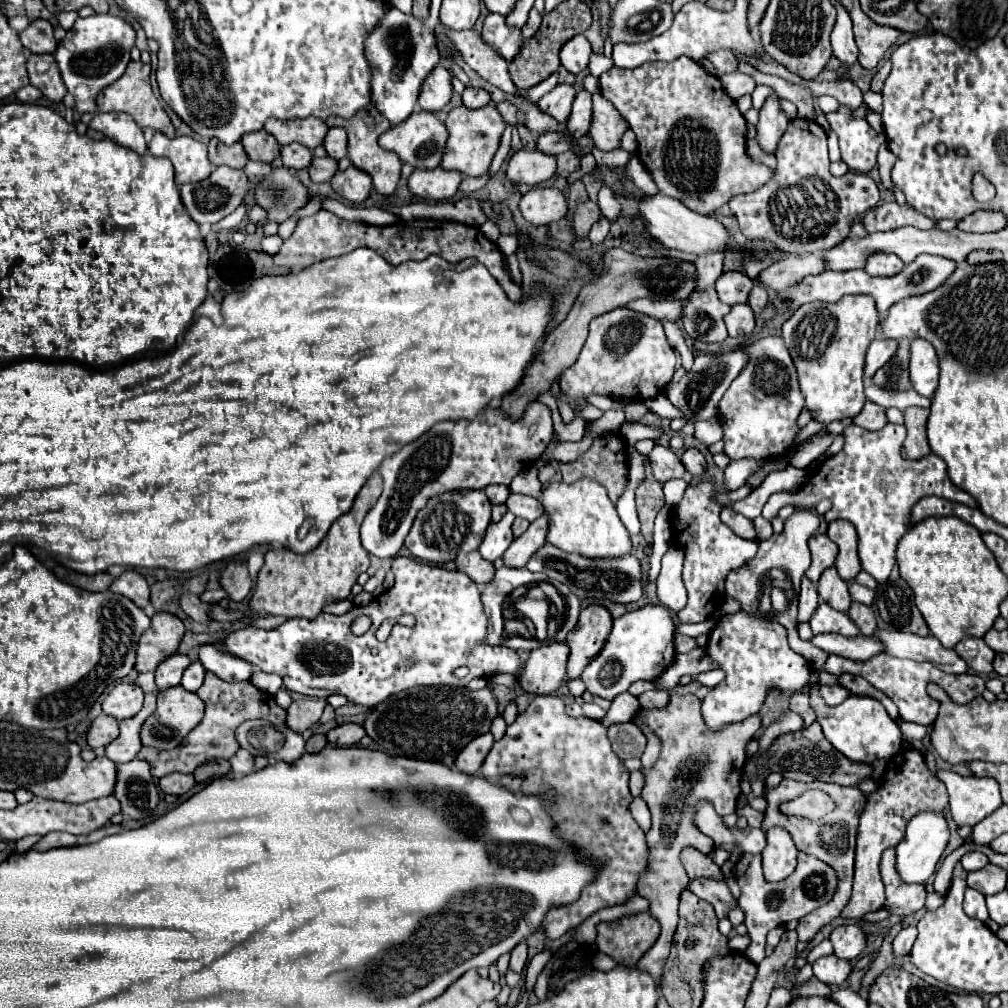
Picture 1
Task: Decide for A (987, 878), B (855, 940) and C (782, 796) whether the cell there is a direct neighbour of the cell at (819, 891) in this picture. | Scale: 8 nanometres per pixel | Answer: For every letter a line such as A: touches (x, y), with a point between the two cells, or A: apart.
A: apart
B: apart
C: touches (834, 872)

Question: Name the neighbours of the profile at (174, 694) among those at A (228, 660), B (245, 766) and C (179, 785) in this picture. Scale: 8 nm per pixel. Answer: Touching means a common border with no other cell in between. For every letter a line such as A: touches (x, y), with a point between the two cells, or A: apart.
A: apart
B: apart
C: apart

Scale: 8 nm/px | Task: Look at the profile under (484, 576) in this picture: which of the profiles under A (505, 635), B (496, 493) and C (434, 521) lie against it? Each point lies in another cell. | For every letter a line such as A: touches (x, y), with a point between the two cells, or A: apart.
A: touches (489, 580)
B: apart
C: touches (464, 552)

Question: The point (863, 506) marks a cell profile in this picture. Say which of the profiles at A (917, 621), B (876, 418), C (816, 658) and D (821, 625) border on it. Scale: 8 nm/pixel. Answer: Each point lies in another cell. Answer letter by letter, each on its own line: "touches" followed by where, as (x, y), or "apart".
A: touches (888, 575)
B: touches (868, 429)
C: touches (804, 508)
D: apart

